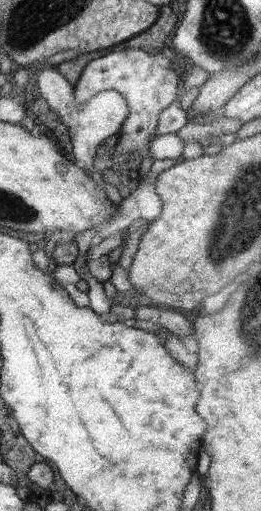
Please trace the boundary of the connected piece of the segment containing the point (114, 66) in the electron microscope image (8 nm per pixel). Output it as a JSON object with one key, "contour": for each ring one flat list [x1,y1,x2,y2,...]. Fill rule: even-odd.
{"contour":[[126,48,118,53,108,53,100,59,89,61,80,72,78,81,73,87,75,103,82,105,106,89,117,91,126,102,128,111,124,121,118,129,118,141,115,147,116,153,112,157,112,163,124,163,134,154,141,159,149,157,149,147,155,138,158,115,162,109,166,109,179,91,178,77,167,68,163,59,159,59,144,51]]}

